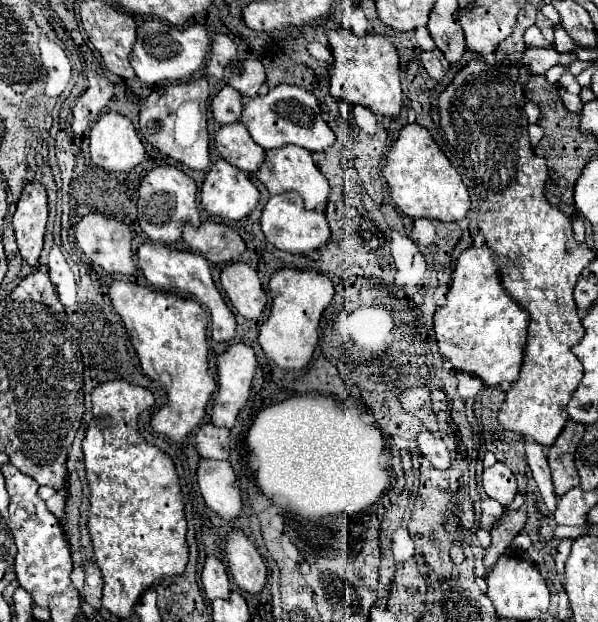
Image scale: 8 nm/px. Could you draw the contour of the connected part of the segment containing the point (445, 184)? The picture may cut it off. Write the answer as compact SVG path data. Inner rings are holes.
M407 124L401 128L395 144L387 154L383 178L387 182L387 192L395 208L411 220L427 218L439 222L459 222L469 212L471 200L467 186L449 164L445 154L439 150L439 146L433 142L431 134L419 124Z

